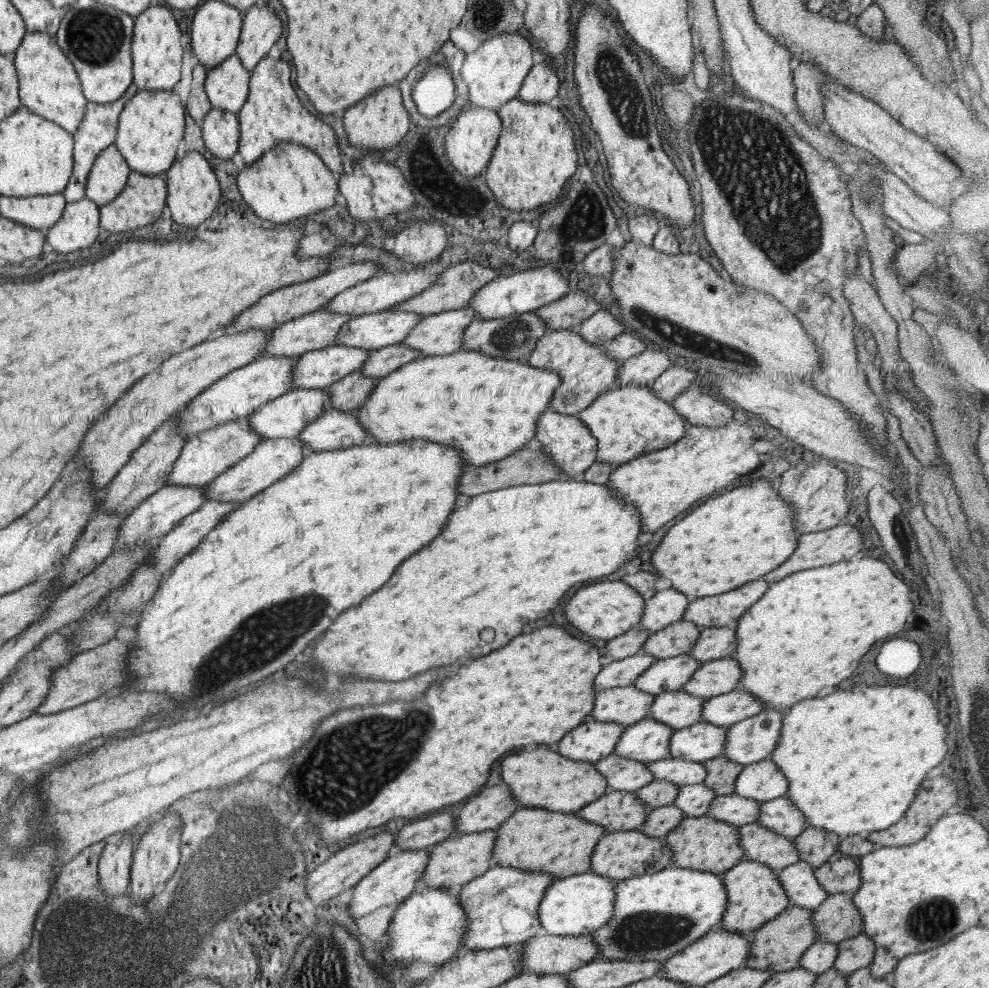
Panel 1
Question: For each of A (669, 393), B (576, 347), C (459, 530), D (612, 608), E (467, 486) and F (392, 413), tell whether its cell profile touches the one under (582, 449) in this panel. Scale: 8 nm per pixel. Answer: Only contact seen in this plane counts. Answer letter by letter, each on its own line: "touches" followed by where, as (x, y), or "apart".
A: apart
B: touches (560, 413)
C: touches (570, 480)
D: apart
E: touches (549, 458)
F: touches (535, 422)

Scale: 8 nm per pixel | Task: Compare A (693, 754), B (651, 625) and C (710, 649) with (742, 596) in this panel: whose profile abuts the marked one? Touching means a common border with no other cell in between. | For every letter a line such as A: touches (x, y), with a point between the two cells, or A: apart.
A: apart
B: touches (684, 608)
C: touches (716, 627)

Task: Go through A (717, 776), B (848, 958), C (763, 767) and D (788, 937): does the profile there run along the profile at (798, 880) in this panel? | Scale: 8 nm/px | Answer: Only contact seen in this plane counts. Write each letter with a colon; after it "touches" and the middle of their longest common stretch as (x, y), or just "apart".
A: apart
B: apart
C: apart
D: touches (800, 906)

